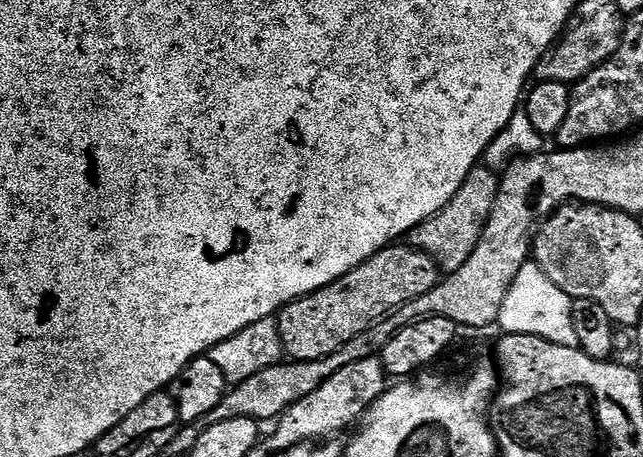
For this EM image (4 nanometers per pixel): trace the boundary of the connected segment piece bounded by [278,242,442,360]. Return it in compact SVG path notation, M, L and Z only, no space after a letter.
M400 242L393 243L375 252L341 280L280 309L280 337L285 353L292 360L321 360L340 352L342 346L354 342L358 334L368 331L373 324L379 324L403 304L431 294L441 280L442 273L434 258L419 252L417 248Z

